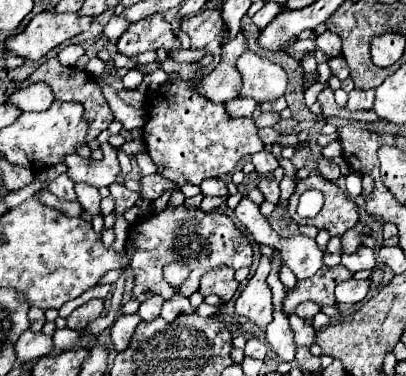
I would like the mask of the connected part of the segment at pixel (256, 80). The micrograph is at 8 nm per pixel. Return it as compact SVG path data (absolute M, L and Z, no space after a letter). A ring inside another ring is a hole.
M247 50L237 60L237 70L243 78L241 94L243 98L253 98L257 104L277 100L285 94L287 74L281 66L261 58L259 54Z

